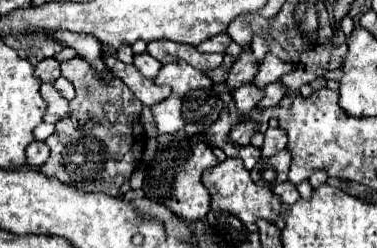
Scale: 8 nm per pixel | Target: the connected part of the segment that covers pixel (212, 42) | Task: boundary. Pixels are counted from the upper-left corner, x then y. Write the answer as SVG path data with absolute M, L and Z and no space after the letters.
M221 33L221 35L215 35L207 41L203 41L201 45L197 45L197 49L201 53L223 53L229 43L231 43L231 37L227 33Z

